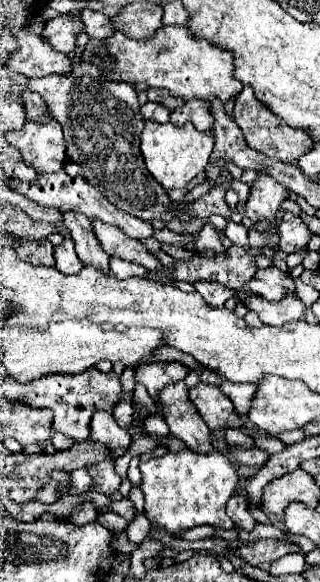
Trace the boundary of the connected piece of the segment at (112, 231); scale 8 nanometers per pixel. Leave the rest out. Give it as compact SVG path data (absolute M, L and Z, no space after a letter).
M92 220L92 230L108 256L142 264L148 270L158 270L162 266L154 256L148 254L148 248L144 248L140 240L130 240L120 228L114 228L102 220Z

